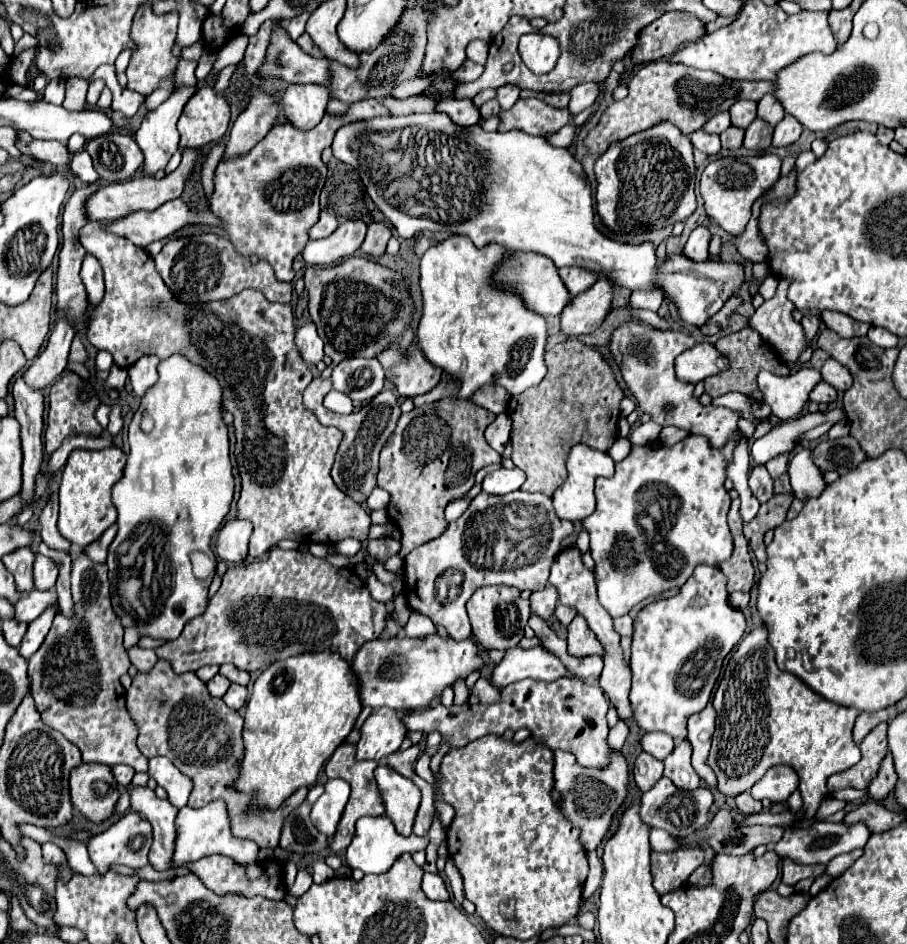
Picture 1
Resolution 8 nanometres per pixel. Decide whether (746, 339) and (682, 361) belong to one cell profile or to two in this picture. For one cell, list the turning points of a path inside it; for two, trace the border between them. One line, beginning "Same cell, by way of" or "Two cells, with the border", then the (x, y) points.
Two cells, with the border (703, 381), (706, 377), (717, 375), (729, 368), (730, 360), (715, 348), (715, 344)

